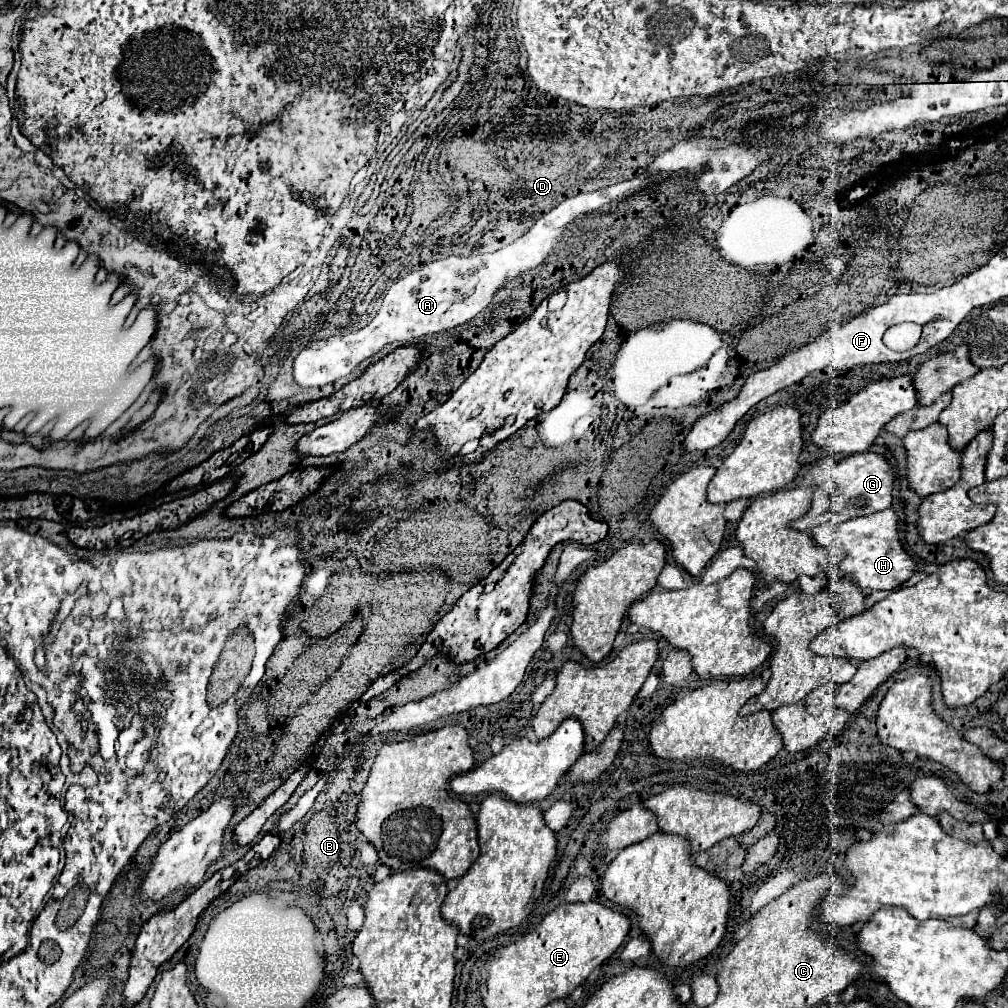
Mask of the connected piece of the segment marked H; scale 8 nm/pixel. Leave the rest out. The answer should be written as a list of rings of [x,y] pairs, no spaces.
[[[893,507],[867,517],[855,517],[839,525],[817,525],[811,535],[823,547],[835,551],[837,545],[845,551],[845,559],[837,567],[843,575],[851,575],[853,581],[859,583],[863,589],[897,589],[917,569],[917,559],[909,555],[909,551],[903,547],[903,541],[899,539],[899,515]]]

